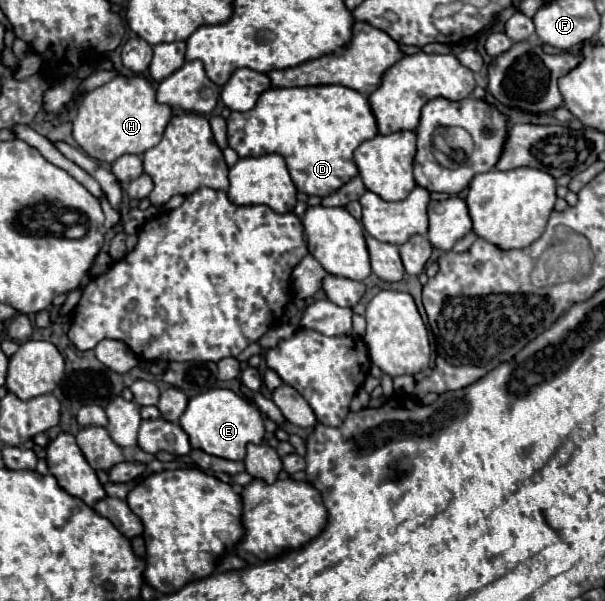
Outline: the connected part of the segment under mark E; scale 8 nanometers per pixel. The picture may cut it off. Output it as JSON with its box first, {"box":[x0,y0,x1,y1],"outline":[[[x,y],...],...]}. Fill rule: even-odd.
{"box":[180,388,264,460],"outline":[[[216,388],[190,398],[188,408],[180,418],[180,426],[188,434],[192,448],[226,460],[244,460],[246,444],[260,444],[264,438],[264,422],[260,410],[246,398],[226,388]]]}

